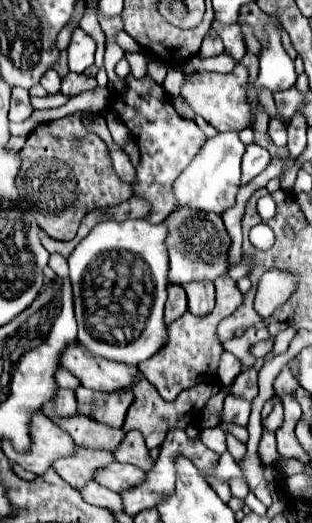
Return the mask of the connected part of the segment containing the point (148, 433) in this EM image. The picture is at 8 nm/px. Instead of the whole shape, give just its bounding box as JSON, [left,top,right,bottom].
[122,371,218,448]

